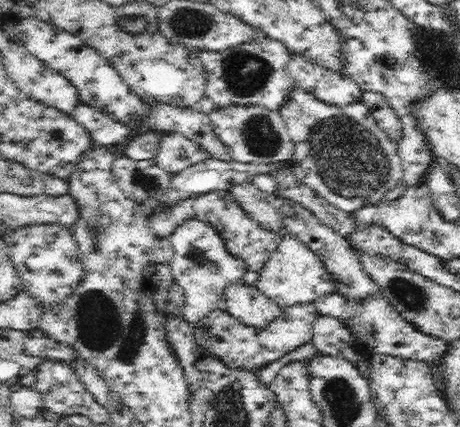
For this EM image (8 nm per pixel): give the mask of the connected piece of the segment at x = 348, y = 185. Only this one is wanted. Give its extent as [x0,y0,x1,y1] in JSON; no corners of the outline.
[280,87,402,215]

